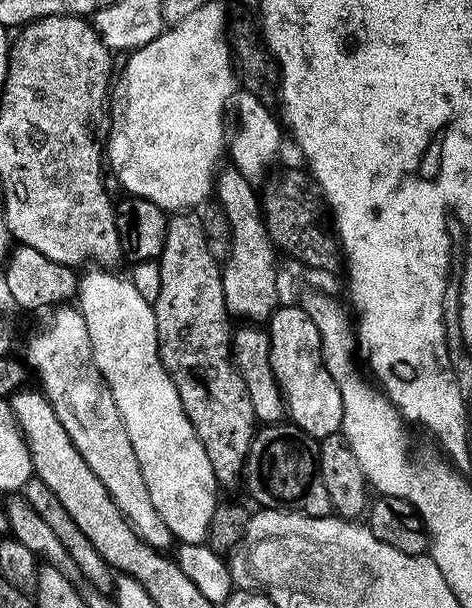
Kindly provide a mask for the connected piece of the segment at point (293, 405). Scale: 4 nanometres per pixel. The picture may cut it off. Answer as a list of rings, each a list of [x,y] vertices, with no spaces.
[[[302,306],[284,307],[277,307],[276,311],[272,313],[271,320],[266,324],[268,341],[270,342],[268,357],[272,362],[272,369],[276,371],[276,381],[280,384],[287,419],[299,426],[313,441],[319,442],[328,436],[337,435],[341,431],[344,423],[342,394],[339,386],[334,382],[330,370],[324,365],[324,349],[320,347],[318,326],[314,326],[310,314],[306,314],[306,310]]]

